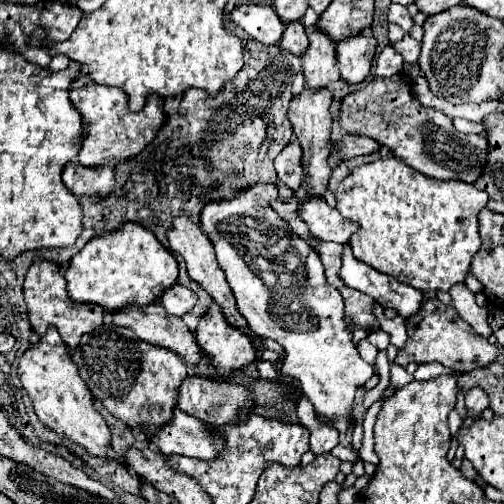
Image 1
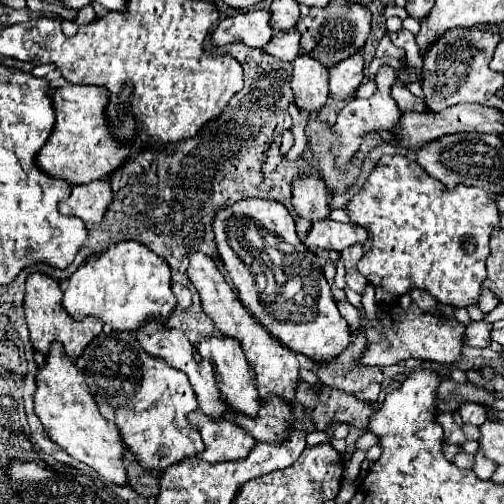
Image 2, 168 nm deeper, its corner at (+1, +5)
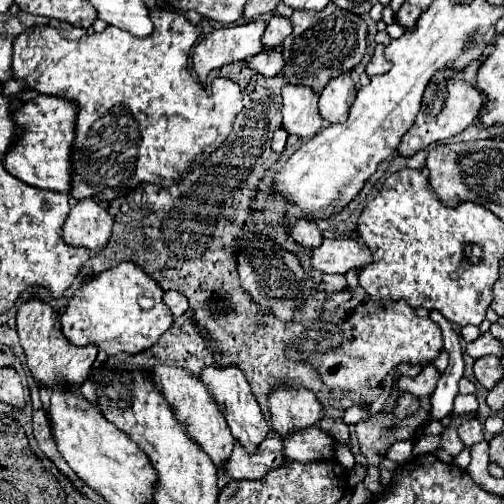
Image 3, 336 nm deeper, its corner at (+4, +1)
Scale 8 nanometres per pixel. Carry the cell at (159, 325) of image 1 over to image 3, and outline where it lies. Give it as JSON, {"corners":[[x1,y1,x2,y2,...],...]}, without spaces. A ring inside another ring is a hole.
{"corners":[[157,363,153,367,153,377,157,379,159,387,165,391,165,397,169,399,169,403,173,403,177,417,181,419,181,423,185,423,189,435,213,459,217,469,221,469,221,463,229,457,229,451,233,449,235,439,233,439,233,435,229,435,225,417,223,417,217,401,211,397,207,385,191,371,187,371,183,367,175,367,175,365,163,365,163,363]]}

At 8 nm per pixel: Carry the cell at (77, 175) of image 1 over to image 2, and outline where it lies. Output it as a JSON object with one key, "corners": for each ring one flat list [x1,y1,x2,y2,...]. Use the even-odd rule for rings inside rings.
{"corners":[[92,181,88,185,74,185,68,201,60,205,60,213,82,219,84,225,90,229,100,223,110,203,112,203,110,183]]}

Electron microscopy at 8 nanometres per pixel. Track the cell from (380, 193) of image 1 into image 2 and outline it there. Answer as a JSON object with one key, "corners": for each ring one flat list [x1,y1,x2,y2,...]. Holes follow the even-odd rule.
{"corners":[[414,153,386,155,378,161,362,191,348,203,348,215,356,225,362,225,372,233,374,245,358,263,358,271,366,275,368,283,382,287,396,297,406,295,410,289,424,289,450,307,478,305,486,279,486,259,490,255,488,241,500,221,496,201,484,189,456,187,444,191,442,183,436,183,436,179,418,165]]}

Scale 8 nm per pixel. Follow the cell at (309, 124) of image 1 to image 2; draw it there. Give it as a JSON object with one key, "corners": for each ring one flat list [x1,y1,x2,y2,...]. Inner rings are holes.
{"corners":[[314,169,292,183,292,205,298,217,308,219,310,223,326,219,330,213,328,201,330,195,326,191,326,185]]}

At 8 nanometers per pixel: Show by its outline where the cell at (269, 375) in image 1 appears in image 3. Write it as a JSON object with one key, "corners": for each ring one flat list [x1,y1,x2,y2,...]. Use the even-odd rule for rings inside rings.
{"corners":[[277,383,267,399,271,413,269,421,281,437,295,429,309,427,323,417,321,403,313,395,313,391,303,385,293,387,289,383]]}

